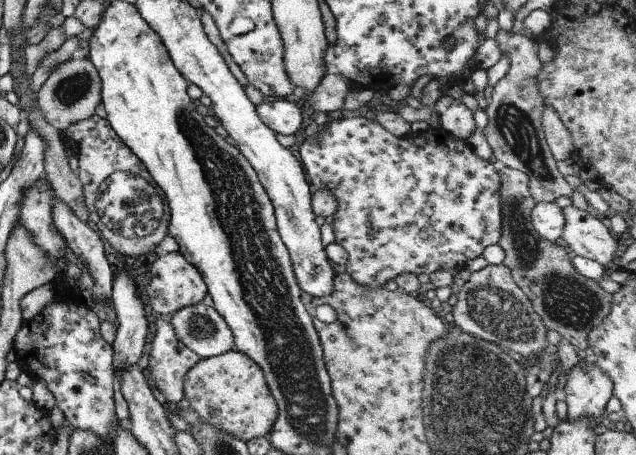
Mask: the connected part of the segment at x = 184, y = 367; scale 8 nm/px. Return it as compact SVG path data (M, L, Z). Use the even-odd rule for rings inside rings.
M159 315L153 322L156 333L154 333L152 343L150 343L152 347L150 347L150 359L148 359L148 369L145 373L156 385L156 389L166 397L167 401L177 404L183 403L184 377L201 359L176 337L176 331L174 331L169 317Z

